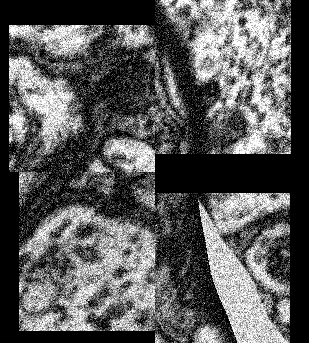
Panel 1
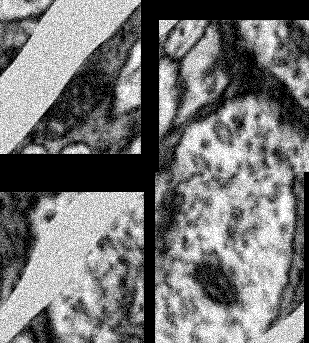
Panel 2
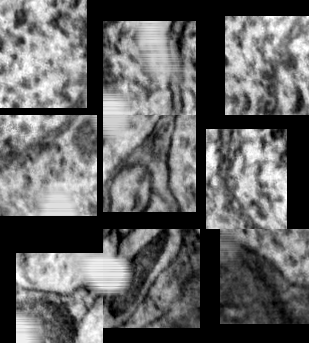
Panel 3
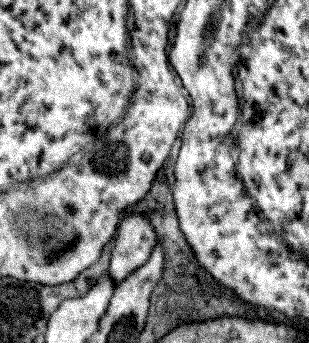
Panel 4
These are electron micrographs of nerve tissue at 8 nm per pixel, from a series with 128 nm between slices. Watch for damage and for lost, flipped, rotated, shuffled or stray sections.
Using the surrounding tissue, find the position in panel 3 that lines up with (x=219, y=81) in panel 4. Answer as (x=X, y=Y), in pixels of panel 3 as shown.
(x=238, y=97)

